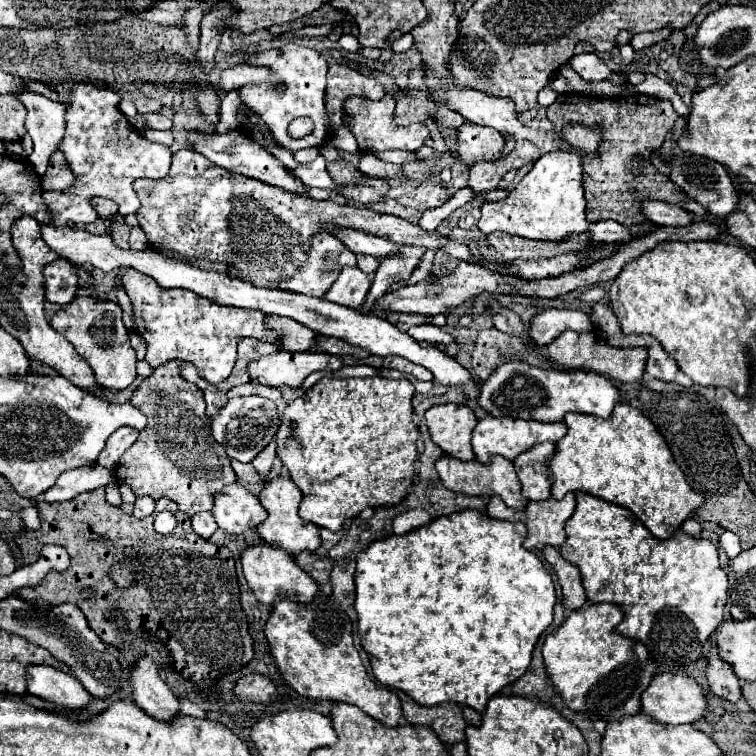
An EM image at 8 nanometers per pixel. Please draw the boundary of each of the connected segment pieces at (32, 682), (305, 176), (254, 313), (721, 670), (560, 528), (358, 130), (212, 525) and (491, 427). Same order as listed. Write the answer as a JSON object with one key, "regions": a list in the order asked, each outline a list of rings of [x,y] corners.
{"regions":[[[[30,663],[26,667],[26,683],[28,693],[70,709],[82,709],[92,699],[92,695],[88,695],[80,681],[76,681],[70,673],[44,663]]],[[[270,149],[272,155],[276,155],[286,169],[290,169],[306,187],[320,187],[320,189],[330,189],[330,191],[340,191],[340,186],[336,185],[326,171],[326,159],[322,153],[318,153],[318,157],[310,163],[298,163],[292,153],[288,153],[288,149]]],[[[128,269],[122,277],[132,309],[136,315],[136,331],[148,345],[146,361],[158,367],[172,359],[182,359],[198,369],[198,375],[210,385],[224,381],[236,363],[236,343],[240,337],[256,337],[268,343],[276,341],[276,333],[264,325],[265,314],[257,310],[226,307],[208,301],[192,291],[162,289],[156,281],[136,269]]],[[[710,645],[706,679],[708,679],[710,689],[712,689],[714,695],[718,695],[722,699],[728,699],[732,703],[738,703],[742,699],[740,679],[734,675],[732,665],[722,661],[722,657],[718,653],[718,645]]],[[[566,493],[566,497],[560,499],[560,501],[556,501],[556,499],[530,501],[524,511],[512,511],[512,509],[508,509],[508,507],[504,505],[504,501],[500,501],[500,497],[492,497],[490,503],[488,503],[488,507],[486,507],[486,513],[488,513],[492,519],[522,521],[522,523],[528,527],[528,537],[526,537],[526,541],[524,541],[524,547],[530,549],[530,551],[540,551],[540,549],[544,549],[546,545],[560,547],[562,543],[566,543],[564,525],[566,525],[566,521],[572,517],[574,507],[576,507],[576,497],[574,497],[574,493]]],[[[384,95],[380,101],[372,101],[366,97],[348,97],[344,101],[344,125],[354,133],[360,151],[382,151],[382,149],[404,149],[404,151],[418,151],[424,141],[430,137],[430,131],[424,123],[410,125],[408,131],[400,131],[392,123],[392,111],[394,111],[394,97]]],[[[198,513],[196,517],[192,517],[192,529],[204,537],[204,539],[210,539],[214,535],[214,531],[218,529],[212,513]]],[[[486,415],[478,421],[476,429],[474,429],[474,453],[476,459],[482,463],[490,463],[494,455],[502,455],[510,461],[514,461],[520,453],[532,449],[538,443],[544,441],[552,441],[558,443],[562,437],[566,435],[566,425],[558,425],[558,423],[542,423],[542,421],[524,421],[524,419],[512,419],[512,417],[492,417]]]]}

